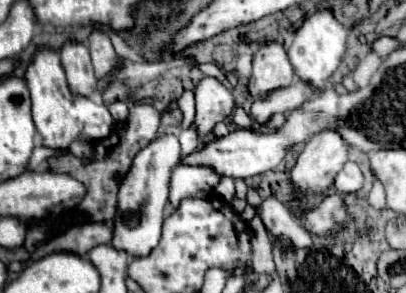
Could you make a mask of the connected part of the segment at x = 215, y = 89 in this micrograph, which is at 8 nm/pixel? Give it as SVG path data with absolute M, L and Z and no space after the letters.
M203 77L195 87L197 99L197 115L195 125L199 135L207 135L213 131L217 121L223 121L235 109L233 89L223 85L217 77Z

